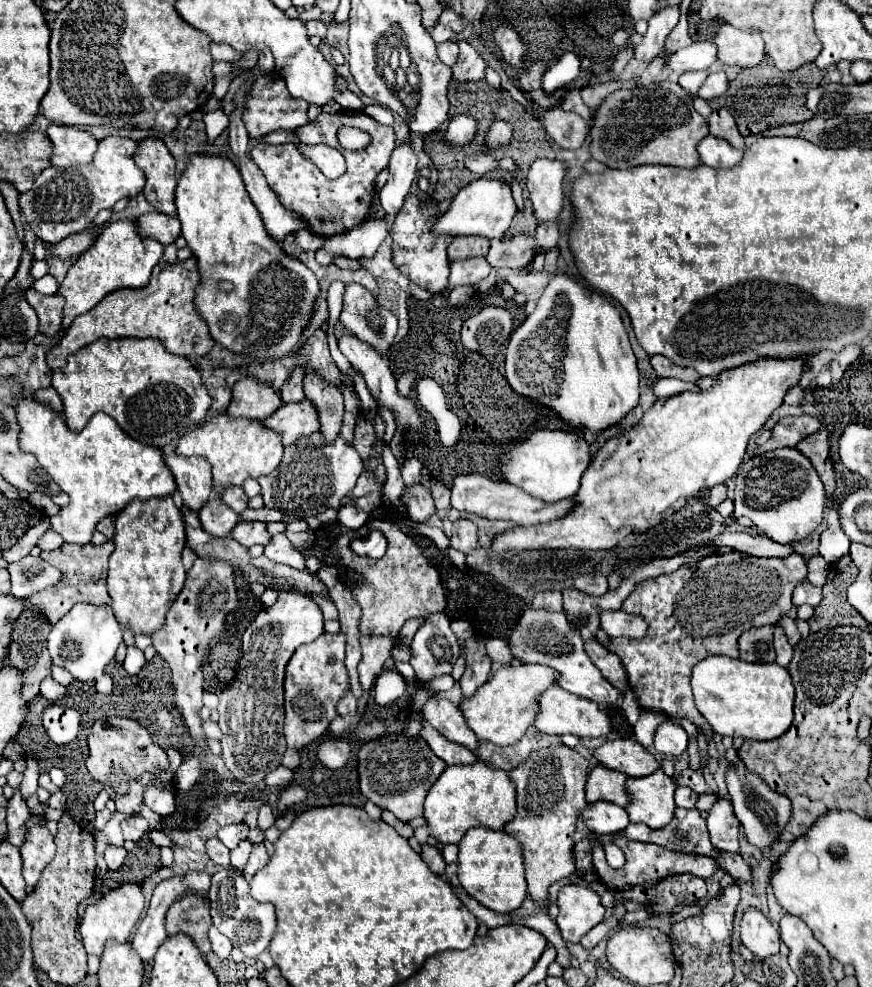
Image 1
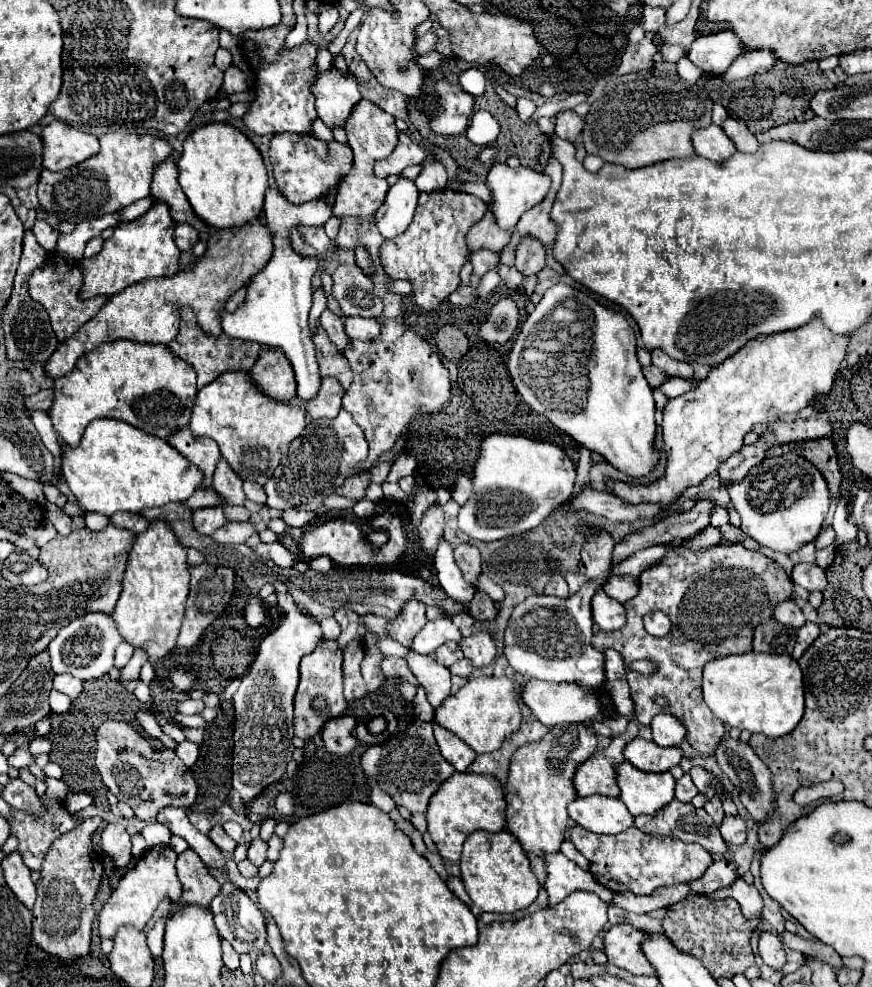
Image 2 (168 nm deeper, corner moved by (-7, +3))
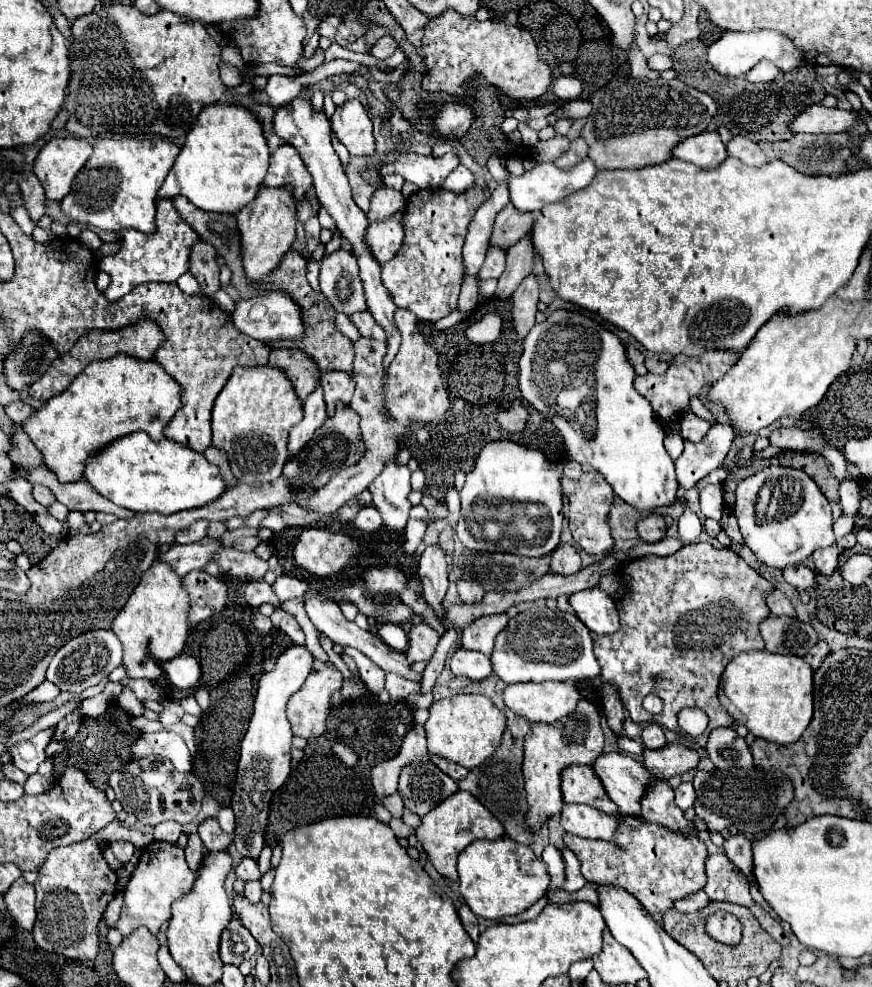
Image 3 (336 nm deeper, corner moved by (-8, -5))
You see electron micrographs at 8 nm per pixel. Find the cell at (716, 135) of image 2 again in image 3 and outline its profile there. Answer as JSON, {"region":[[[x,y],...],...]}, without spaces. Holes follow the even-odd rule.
{"region":[[[701,132],[697,136],[681,140],[673,148],[673,156],[699,168],[715,168],[727,158],[727,150],[717,132]]]}

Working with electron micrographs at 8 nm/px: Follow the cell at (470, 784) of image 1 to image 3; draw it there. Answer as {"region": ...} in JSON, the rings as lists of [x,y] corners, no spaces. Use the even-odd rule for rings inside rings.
{"region":[[[455,792],[453,796],[449,796],[449,800],[445,800],[445,804],[439,804],[437,808],[433,808],[433,812],[421,818],[415,836],[427,852],[435,870],[449,880],[457,880],[457,856],[461,854],[461,850],[479,838],[497,840],[503,836],[503,832],[505,830],[501,828],[501,822],[477,798],[469,796],[467,792]]]}

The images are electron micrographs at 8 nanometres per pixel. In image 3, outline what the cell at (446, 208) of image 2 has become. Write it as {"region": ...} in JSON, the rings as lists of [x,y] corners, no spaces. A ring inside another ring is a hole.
{"region":[[[477,184],[461,194],[453,194],[445,188],[425,188],[407,198],[403,214],[403,246],[399,254],[381,268],[383,286],[399,308],[409,308],[423,322],[437,322],[455,310],[465,276],[461,248],[467,226],[483,200],[485,192]]]}

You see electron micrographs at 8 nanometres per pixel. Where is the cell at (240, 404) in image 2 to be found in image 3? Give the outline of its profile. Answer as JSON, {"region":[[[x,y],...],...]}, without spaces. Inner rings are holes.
{"region":[[[269,364],[259,368],[235,368],[213,406],[213,444],[227,452],[229,466],[237,482],[245,484],[273,482],[281,476],[281,470],[287,462],[289,428],[301,422],[301,418],[303,418],[303,402],[297,398],[291,380],[281,368]]]}

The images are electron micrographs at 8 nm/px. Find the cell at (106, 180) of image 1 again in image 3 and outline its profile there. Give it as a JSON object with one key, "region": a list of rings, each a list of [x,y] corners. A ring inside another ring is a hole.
{"region":[[[101,138],[93,142],[93,154],[73,180],[69,196],[61,202],[61,210],[67,218],[83,228],[95,228],[105,232],[121,232],[125,228],[139,230],[143,234],[155,232],[155,198],[165,182],[179,146],[157,140],[111,140]]]}

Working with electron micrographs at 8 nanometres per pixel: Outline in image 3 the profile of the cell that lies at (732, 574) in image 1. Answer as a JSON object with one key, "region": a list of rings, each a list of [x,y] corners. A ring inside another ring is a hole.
{"region":[[[707,542],[685,544],[677,554],[669,558],[643,556],[621,564],[615,568],[615,574],[625,586],[625,594],[617,602],[619,624],[621,628],[613,634],[601,634],[593,640],[593,650],[601,666],[601,680],[611,684],[629,716],[637,724],[655,722],[667,730],[673,730],[681,736],[687,736],[677,726],[679,710],[691,706],[701,708],[709,716],[709,726],[699,738],[691,738],[695,744],[705,746],[709,732],[719,726],[731,726],[735,720],[719,702],[717,688],[721,684],[721,674],[725,666],[745,650],[763,650],[763,638],[759,634],[759,622],[769,616],[765,596],[773,590],[773,584],[761,578],[751,566],[745,564],[729,548],[713,548]],[[647,694],[657,694],[663,698],[665,708],[661,714],[649,714],[641,702]]]}

